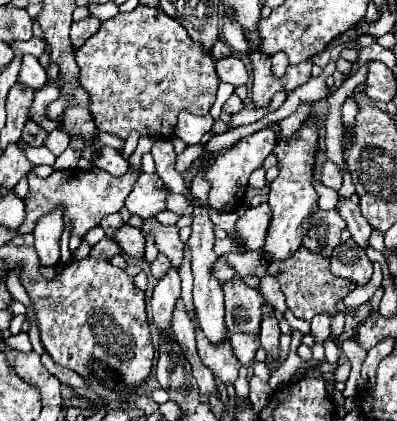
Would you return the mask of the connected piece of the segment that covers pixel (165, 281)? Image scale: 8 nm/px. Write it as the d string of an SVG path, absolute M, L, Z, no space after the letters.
M168 269L168 273L158 281L154 287L152 299L150 299L150 309L152 309L152 319L158 331L170 329L172 325L172 311L176 305L176 299L180 297L180 277L176 269Z

